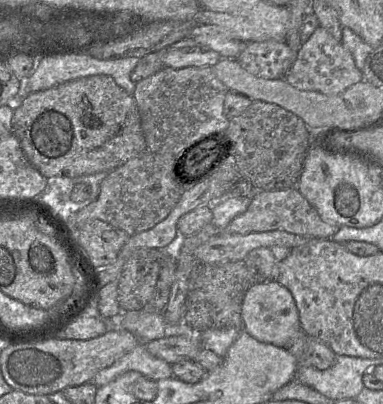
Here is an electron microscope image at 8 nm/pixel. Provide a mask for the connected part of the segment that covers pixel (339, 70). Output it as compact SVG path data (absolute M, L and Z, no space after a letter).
M318 26L310 38L300 45L295 62L284 78L299 90L337 95L363 81L363 74L356 67L353 56L342 43L335 40L324 28Z

